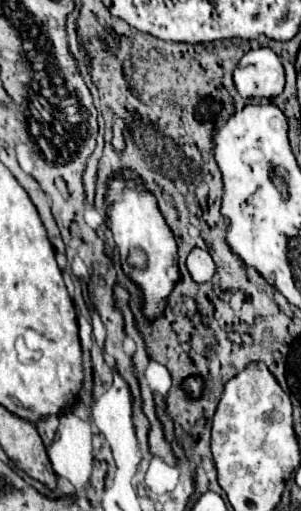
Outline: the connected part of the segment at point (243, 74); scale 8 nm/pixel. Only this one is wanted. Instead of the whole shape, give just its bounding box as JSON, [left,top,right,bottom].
[235,49,285,97]

